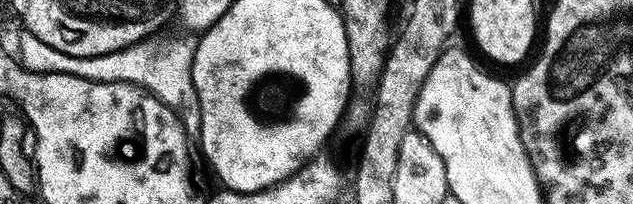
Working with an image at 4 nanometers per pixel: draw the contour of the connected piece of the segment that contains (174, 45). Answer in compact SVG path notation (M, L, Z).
M24 30L21 31L18 59L32 72L85 76L96 84L137 85L159 98L171 112L175 112L185 133L189 137L196 138L200 134L200 99L198 90L194 90L192 59L196 53L198 40L195 35L186 35L190 36L157 35L155 38L139 40L137 44L131 44L128 48L117 52L86 57L62 54L62 50L54 50L54 46L46 46L46 42L42 42L37 36Z

